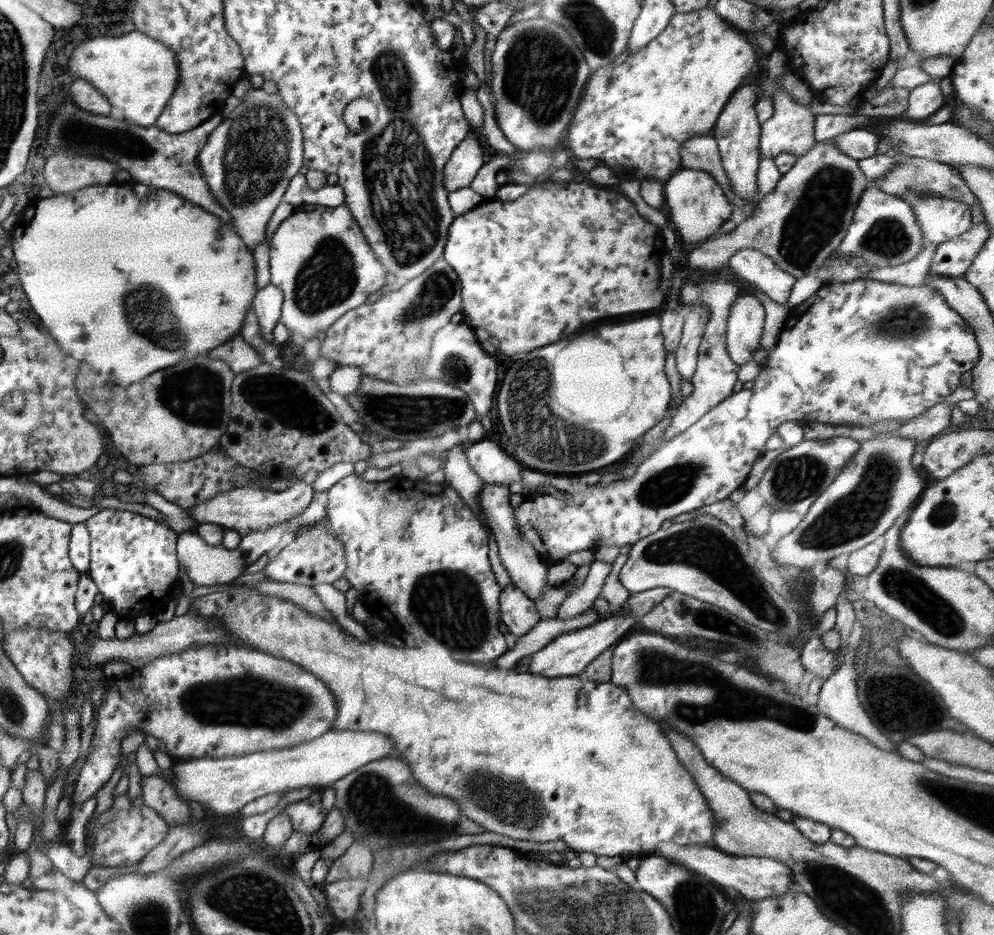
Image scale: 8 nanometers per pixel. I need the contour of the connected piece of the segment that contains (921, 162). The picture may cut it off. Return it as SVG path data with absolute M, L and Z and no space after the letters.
M910 157L894 163L890 172L880 177L877 184L884 192L901 198L909 192L913 192L913 194L929 192L929 194L936 196L945 196L950 200L965 202L969 207L977 202L976 195L968 188L964 179L960 177L960 172L953 165L924 157Z

